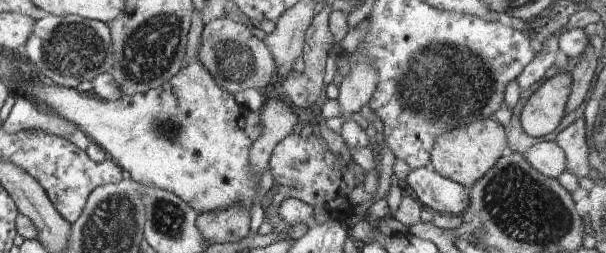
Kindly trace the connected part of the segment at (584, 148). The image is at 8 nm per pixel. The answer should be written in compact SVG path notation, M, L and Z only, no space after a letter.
M577 119L568 128L556 136L556 144L564 150L566 156L566 171L579 178L590 174L588 144L586 144L585 120Z

